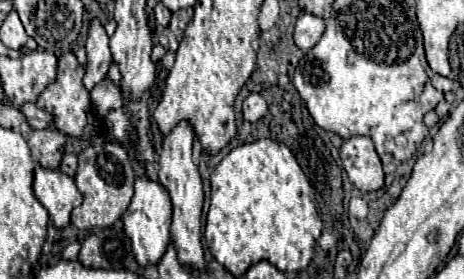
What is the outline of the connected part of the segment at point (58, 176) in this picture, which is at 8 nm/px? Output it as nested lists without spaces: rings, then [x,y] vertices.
[[[39,164],[35,166],[33,190],[37,200],[47,208],[55,228],[65,228],[69,224],[71,210],[83,200],[73,178],[61,170],[47,170]]]

